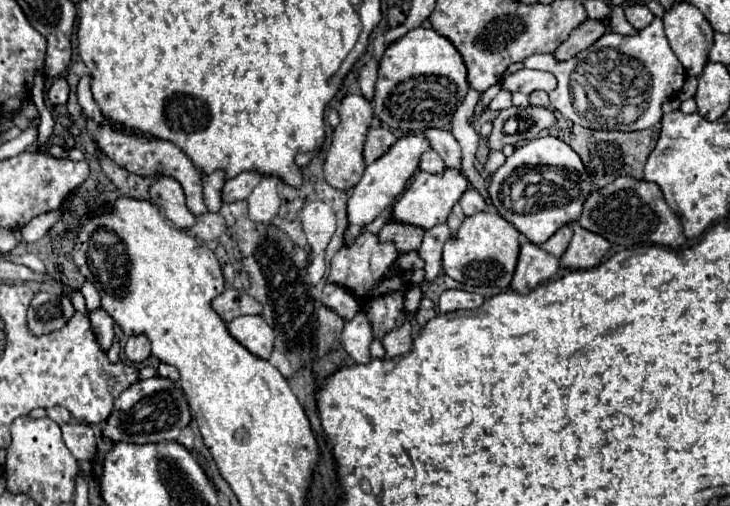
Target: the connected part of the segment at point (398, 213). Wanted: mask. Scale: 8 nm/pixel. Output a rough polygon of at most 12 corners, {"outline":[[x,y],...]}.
{"outline":[[460,169],[416,171],[392,219],[446,223],[470,183]]}

